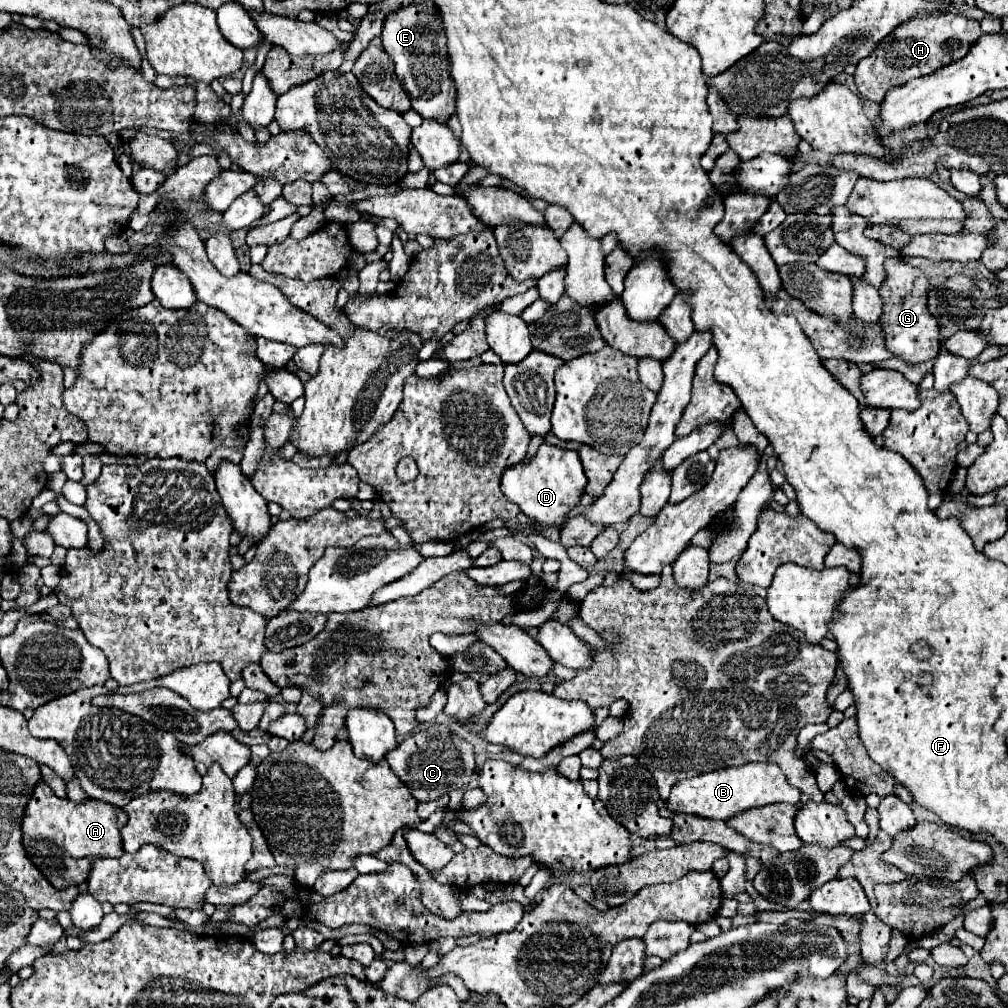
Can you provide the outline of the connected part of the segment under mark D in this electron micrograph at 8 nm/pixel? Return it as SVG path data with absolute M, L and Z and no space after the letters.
M541 443L539 451L531 459L509 467L501 477L501 491L505 493L505 497L511 503L517 503L519 509L541 527L561 527L567 511L579 503L585 485L587 477L583 473L579 453L549 443Z

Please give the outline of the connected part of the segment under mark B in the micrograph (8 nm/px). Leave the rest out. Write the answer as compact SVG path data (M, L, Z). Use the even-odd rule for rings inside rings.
M747 763L743 767L729 767L709 771L673 785L667 799L667 809L687 815L701 815L709 819L729 819L741 811L763 807L769 803L791 803L797 805L801 797L799 789L793 789L779 765L773 763Z

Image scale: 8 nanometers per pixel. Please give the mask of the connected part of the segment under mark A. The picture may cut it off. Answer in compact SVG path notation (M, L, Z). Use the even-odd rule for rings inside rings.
M39 781L29 797L21 821L23 845L33 865L57 889L79 885L87 879L91 863L99 857L121 857L123 843L119 829L127 823L127 813L119 807L101 801L85 799L73 803L71 799L57 797L45 781Z

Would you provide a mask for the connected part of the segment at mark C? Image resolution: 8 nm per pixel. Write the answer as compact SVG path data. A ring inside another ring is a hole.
M433 723L409 735L403 743L397 745L397 749L389 751L385 759L389 761L393 773L407 785L407 789L417 801L431 801L441 795L449 795L451 789L459 787L453 785L453 779L457 783L457 777L465 777L475 771L473 745L449 731L449 727L443 723Z

